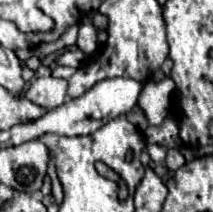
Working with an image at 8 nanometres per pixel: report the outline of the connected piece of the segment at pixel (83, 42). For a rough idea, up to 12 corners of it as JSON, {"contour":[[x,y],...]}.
{"contour":[[92,16],[82,20],[76,46],[86,56],[96,50]]}

